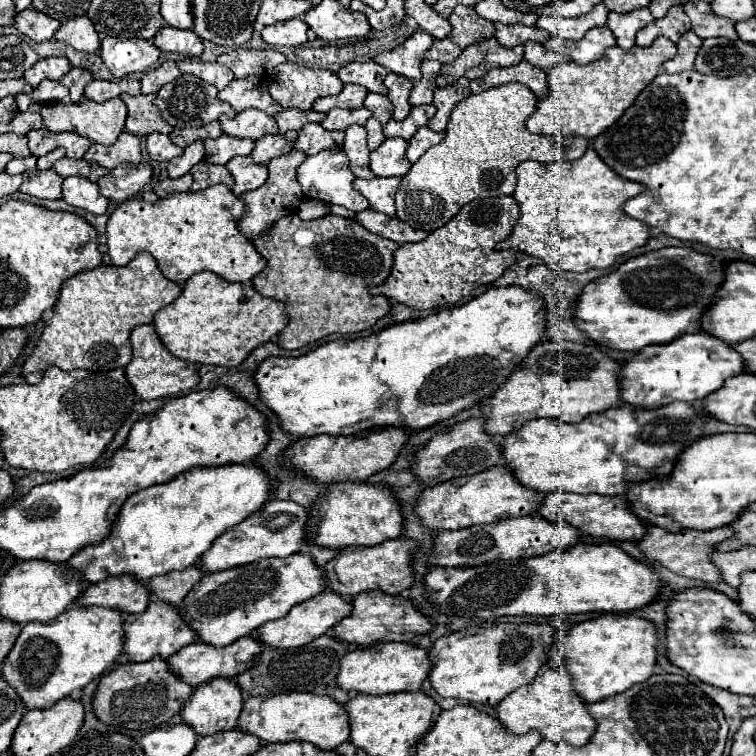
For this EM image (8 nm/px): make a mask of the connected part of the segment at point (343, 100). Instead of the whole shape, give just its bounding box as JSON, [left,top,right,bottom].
[314,84,368,112]

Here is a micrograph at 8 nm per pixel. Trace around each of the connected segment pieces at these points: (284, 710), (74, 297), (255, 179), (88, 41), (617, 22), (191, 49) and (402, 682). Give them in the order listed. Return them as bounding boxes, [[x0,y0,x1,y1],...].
[[238,692,350,750],[22,252,182,384],[226,156,268,196],[56,16,100,52],[608,8,654,48],[154,26,204,58],[336,642,430,696]]

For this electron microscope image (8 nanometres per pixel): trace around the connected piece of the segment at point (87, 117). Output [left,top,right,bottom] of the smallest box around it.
[42,98,126,146]

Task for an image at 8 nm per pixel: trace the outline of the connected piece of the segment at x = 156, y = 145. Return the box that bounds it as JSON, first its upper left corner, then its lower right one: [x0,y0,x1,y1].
[146,132,182,162]

